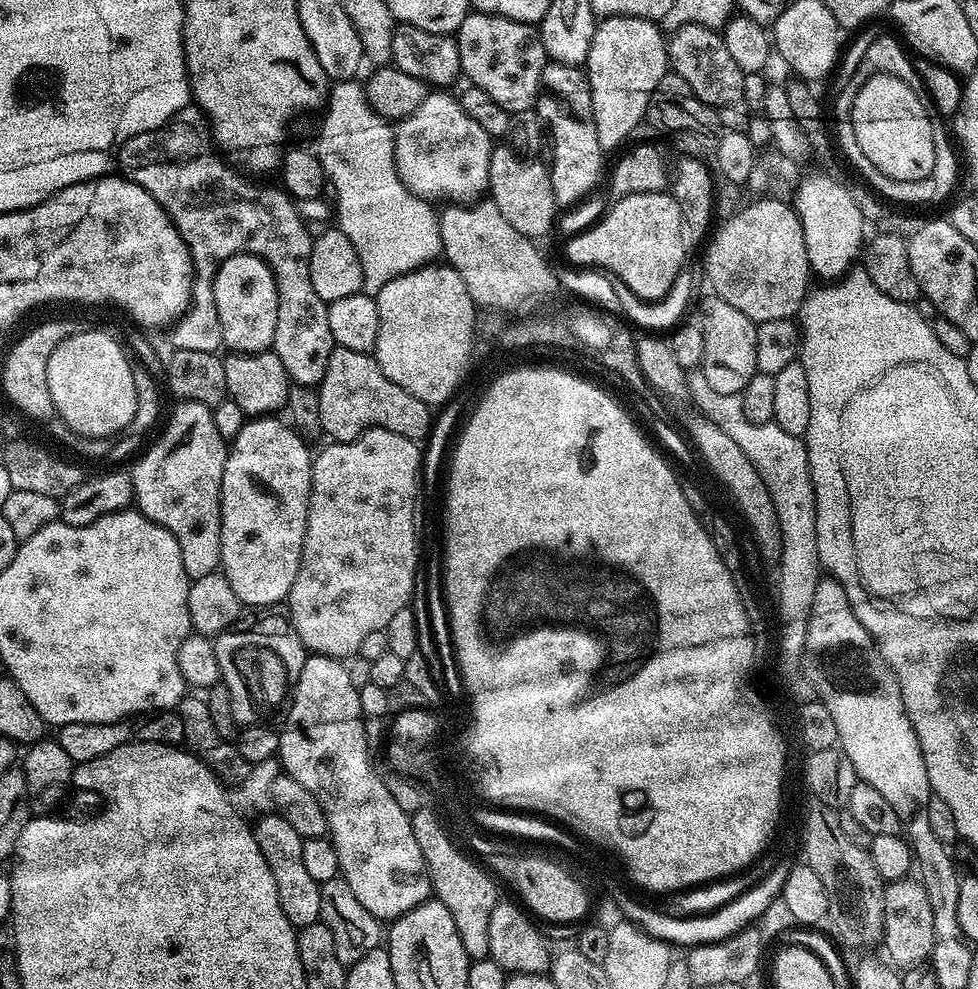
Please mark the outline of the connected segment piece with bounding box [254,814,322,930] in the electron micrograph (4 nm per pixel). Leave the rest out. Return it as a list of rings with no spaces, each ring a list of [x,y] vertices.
[[[264,814],[257,824],[254,824],[258,850],[262,850],[262,858],[266,858],[266,866],[270,866],[270,874],[274,874],[274,886],[278,886],[278,902],[282,906],[282,914],[299,930],[311,924],[321,923],[322,894],[318,882],[310,878],[302,859],[304,837],[286,822],[279,814]]]

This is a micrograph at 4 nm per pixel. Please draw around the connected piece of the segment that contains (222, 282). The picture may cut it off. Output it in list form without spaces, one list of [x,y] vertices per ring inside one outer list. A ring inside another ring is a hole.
[[[245,252],[221,260],[212,276],[212,289],[222,330],[221,345],[232,354],[269,351],[274,330],[278,330],[278,286],[268,263]]]

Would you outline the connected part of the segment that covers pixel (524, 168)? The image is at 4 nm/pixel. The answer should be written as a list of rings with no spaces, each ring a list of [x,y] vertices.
[[[511,146],[493,147],[490,154],[490,178],[487,195],[502,210],[502,218],[529,238],[544,236],[558,220],[558,205],[552,189],[552,174],[547,163],[539,164],[536,158],[525,158]]]

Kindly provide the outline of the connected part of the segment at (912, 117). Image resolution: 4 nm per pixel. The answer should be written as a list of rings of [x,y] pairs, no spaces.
[[[878,74],[858,90],[850,113],[850,127],[854,130],[854,138],[858,138],[862,154],[866,154],[882,174],[906,182],[928,180],[934,170],[933,120],[928,116],[921,93],[916,91],[913,85],[898,78]]]

